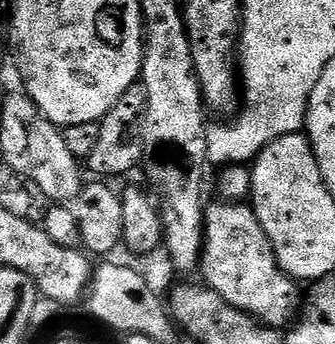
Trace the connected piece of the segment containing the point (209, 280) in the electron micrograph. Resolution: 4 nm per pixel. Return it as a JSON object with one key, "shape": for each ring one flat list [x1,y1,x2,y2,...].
{"shape":[[244,201,209,202,204,208,204,253,200,256,203,282,222,301,245,311,267,327,287,328,302,310,302,287,282,270,266,229]]}

